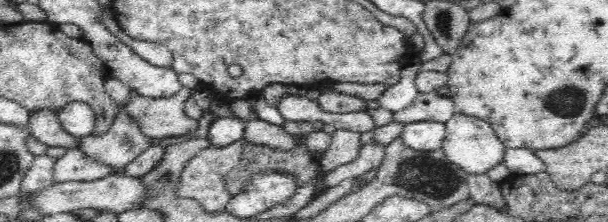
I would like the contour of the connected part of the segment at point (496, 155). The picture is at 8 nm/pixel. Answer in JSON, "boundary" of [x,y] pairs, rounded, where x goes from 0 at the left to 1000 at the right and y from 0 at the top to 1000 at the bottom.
{"boundary":[[[750,509],[732,554],[734,613],[727,667],[738,730],[763,761],[770,788],[794,788],[827,734],[832,653],[817,617],[808,559],[778,523]]]}

